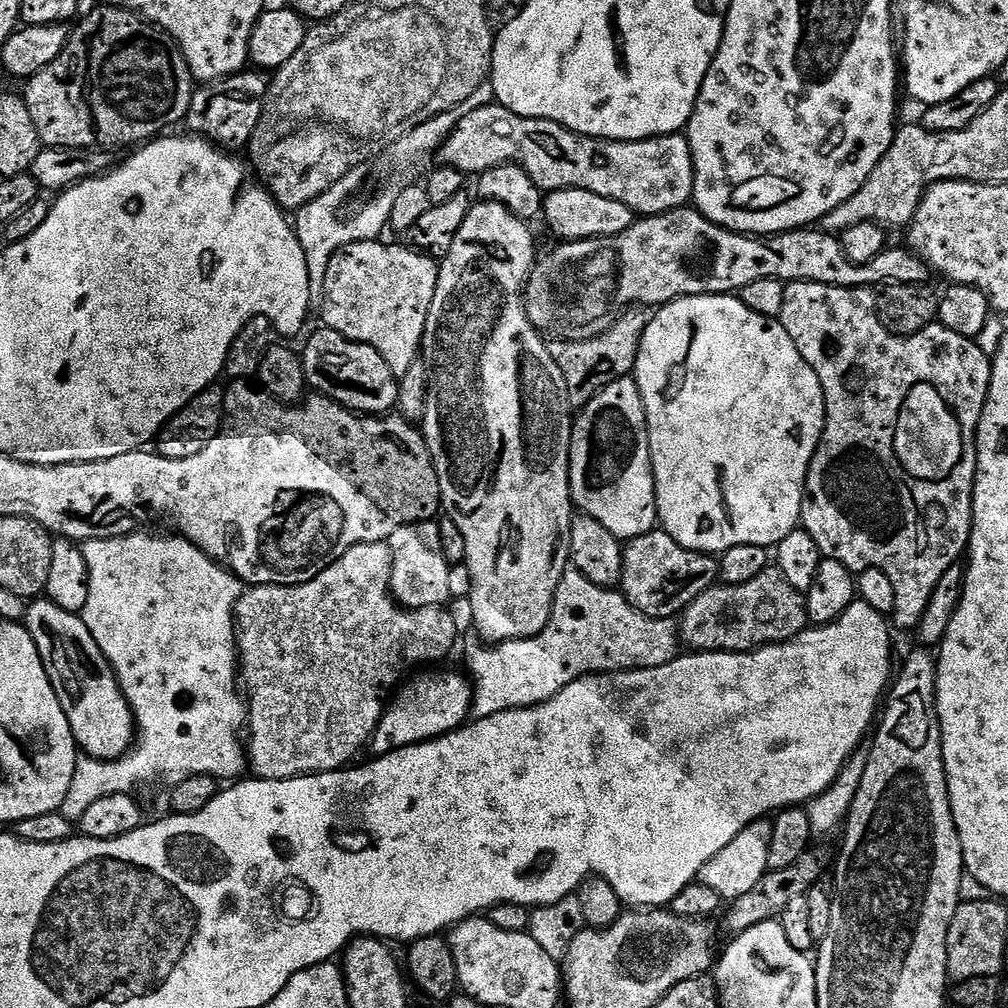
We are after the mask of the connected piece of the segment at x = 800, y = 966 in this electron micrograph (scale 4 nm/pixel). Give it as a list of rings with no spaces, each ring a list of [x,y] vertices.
[[[779,919],[758,922],[741,936],[731,937],[729,946],[714,968],[719,988],[818,988],[812,956],[799,952],[787,940],[786,930]]]

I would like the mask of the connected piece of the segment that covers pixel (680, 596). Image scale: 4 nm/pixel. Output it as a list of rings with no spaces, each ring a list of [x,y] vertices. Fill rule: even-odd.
[[[653,530],[631,541],[624,552],[623,595],[630,603],[647,610],[654,619],[666,619],[683,613],[698,594],[718,580],[718,560],[706,552],[684,548],[668,532]]]

